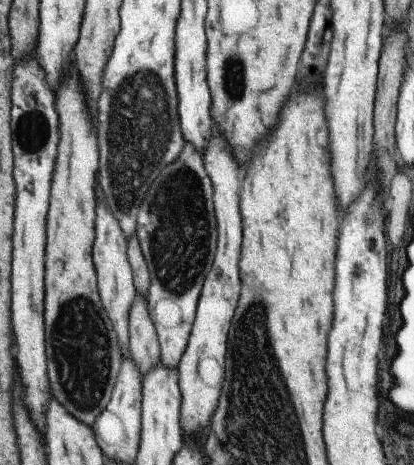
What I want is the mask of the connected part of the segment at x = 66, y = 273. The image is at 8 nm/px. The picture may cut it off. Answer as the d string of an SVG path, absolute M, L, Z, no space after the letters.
M70 72L56 92L56 114L60 122L60 142L52 172L44 250L46 374L56 402L60 402L70 416L78 418L90 428L110 400L119 373L121 354L112 325L99 299L96 273L91 261L96 202L93 188L99 165L98 148L80 86Z

